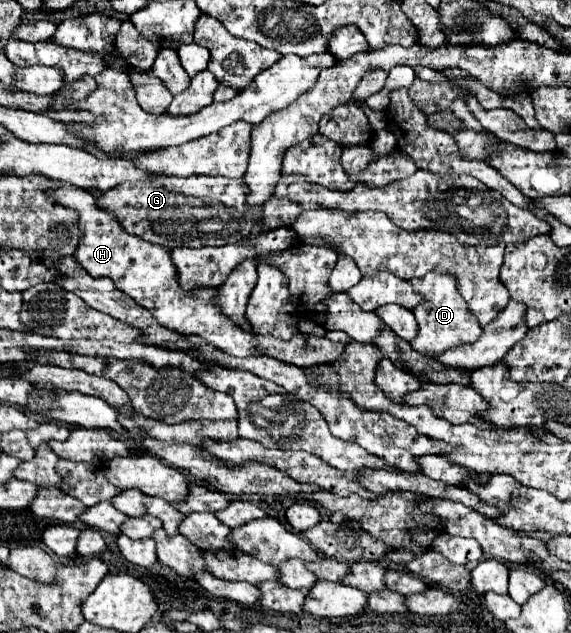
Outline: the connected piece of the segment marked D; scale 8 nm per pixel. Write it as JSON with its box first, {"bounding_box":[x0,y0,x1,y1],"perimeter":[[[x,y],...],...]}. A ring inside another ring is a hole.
{"bounding_box":[409,273,483,357],"perimeter":[[[427,273],[425,277],[413,279],[409,283],[413,285],[413,289],[417,289],[417,293],[421,293],[421,297],[425,297],[425,301],[421,301],[417,309],[413,309],[413,315],[419,323],[419,333],[411,341],[411,347],[417,353],[433,357],[433,355],[443,353],[449,347],[463,345],[463,343],[475,343],[481,337],[483,329],[477,325],[477,319],[469,313],[465,301],[457,293],[453,277],[443,275],[443,273]]]}

